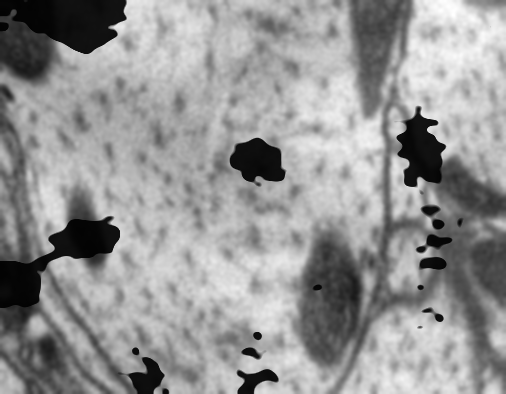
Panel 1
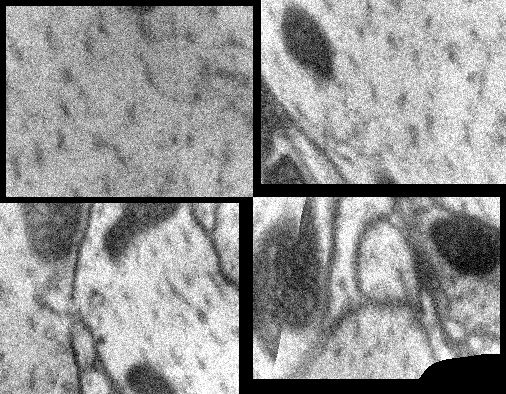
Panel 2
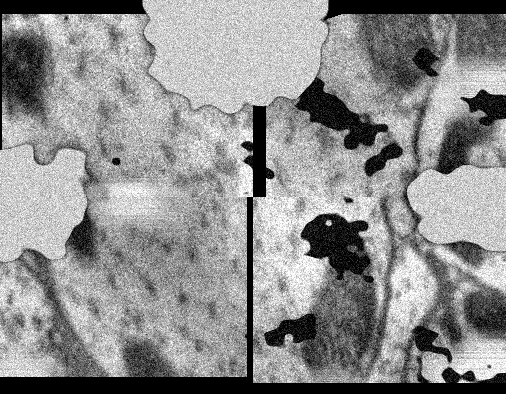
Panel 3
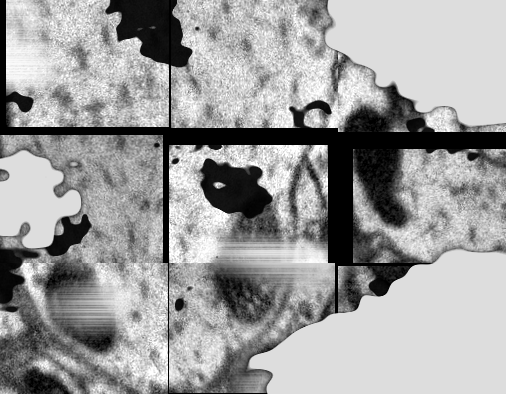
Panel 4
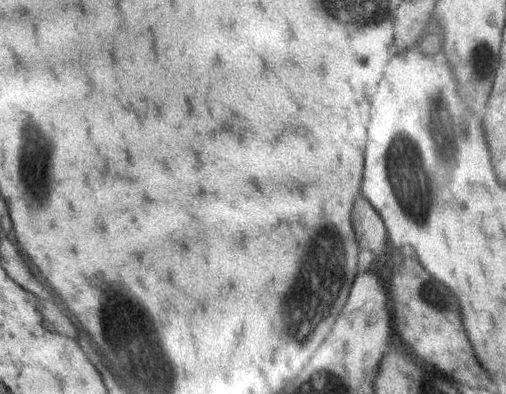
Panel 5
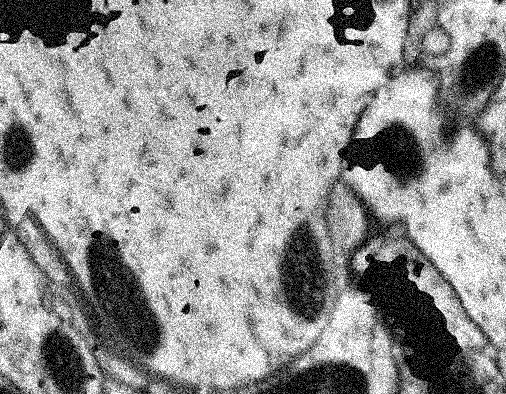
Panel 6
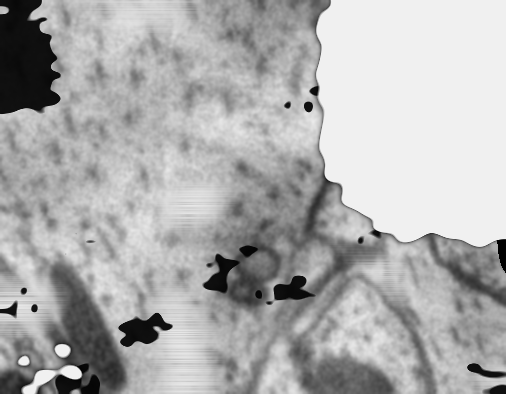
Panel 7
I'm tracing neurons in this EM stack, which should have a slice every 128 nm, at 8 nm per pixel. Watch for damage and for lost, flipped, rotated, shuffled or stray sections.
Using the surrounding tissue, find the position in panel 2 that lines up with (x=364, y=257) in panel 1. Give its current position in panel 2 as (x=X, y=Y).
(x=324, y=229)

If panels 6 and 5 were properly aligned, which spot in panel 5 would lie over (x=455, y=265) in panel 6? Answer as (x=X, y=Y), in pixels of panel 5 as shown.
(x=455, y=288)

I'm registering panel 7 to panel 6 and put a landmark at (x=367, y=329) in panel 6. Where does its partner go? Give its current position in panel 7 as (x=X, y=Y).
(x=314, y=385)

